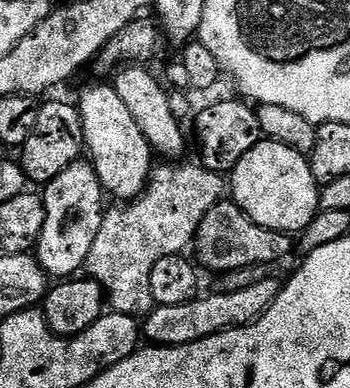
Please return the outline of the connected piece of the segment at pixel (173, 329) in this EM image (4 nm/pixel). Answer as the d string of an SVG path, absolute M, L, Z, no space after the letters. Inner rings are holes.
M268 278L265 282L257 282L245 290L237 290L237 294L208 294L178 304L177 306L158 305L151 309L141 324L141 332L147 336L152 345L174 346L176 344L192 344L201 338L215 336L219 332L228 332L231 328L244 328L246 324L259 320L273 306L279 297L280 281Z

